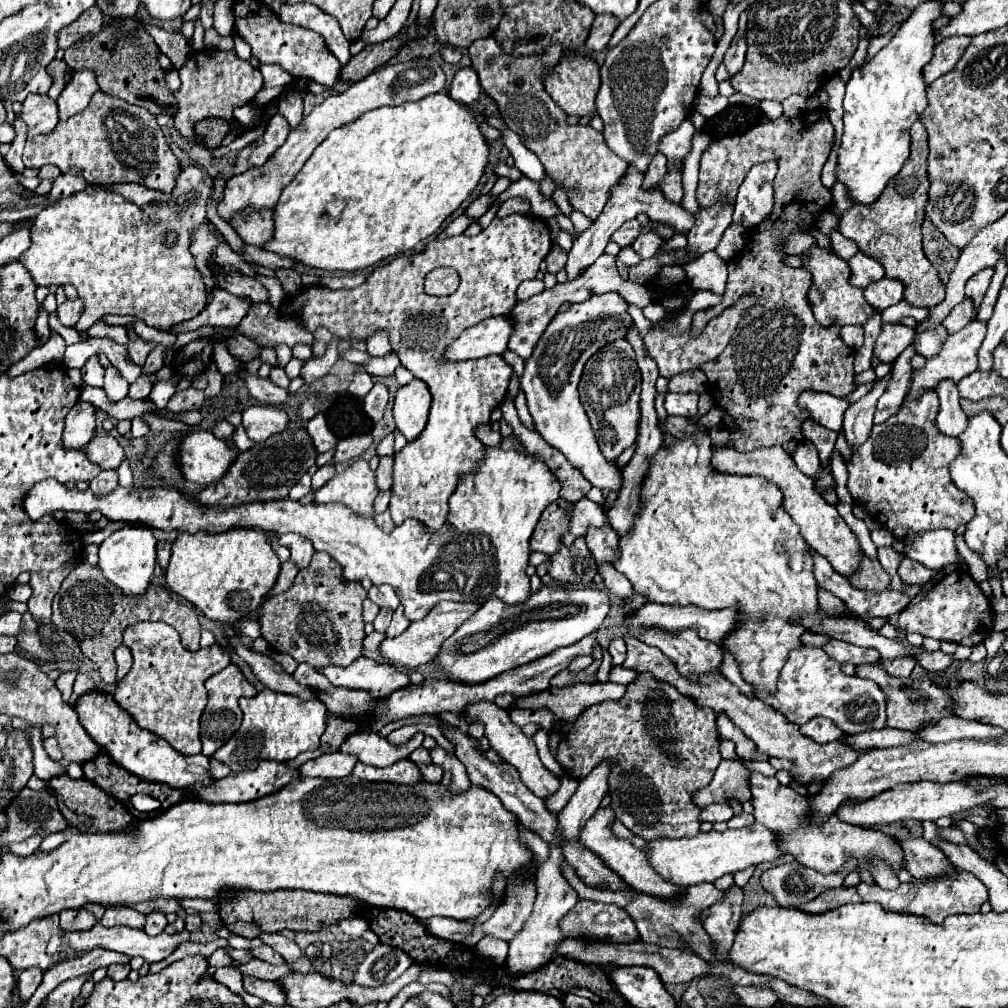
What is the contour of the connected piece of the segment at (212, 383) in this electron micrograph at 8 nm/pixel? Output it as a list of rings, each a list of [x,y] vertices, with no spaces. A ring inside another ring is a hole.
[[[214,361],[205,370],[205,373],[209,381],[204,392],[205,392],[206,398],[211,398],[221,391],[223,376],[219,373],[217,365]]]

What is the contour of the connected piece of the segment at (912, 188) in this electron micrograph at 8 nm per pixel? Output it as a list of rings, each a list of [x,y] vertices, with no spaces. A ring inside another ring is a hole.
[[[921,121],[915,123],[911,131],[911,155],[905,167],[889,181],[881,199],[873,207],[849,207],[843,211],[839,221],[839,231],[853,239],[861,253],[877,259],[885,267],[885,277],[905,283],[905,301],[913,307],[933,307],[945,299],[945,285],[941,283],[937,271],[927,261],[921,247],[921,223],[925,219],[925,205],[929,201],[929,175],[925,171],[929,147],[927,135]]]

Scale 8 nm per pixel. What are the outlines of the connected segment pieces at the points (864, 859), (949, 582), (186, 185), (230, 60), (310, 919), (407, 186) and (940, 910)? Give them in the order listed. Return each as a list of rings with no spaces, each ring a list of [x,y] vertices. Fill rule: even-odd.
[[[751,773],[749,783],[753,793],[751,801],[755,805],[755,821],[769,827],[771,831],[777,831],[777,835],[781,835],[781,849],[793,855],[801,865],[829,875],[833,871],[841,871],[845,859],[853,857],[857,859],[857,873],[863,873],[871,871],[871,861],[877,857],[885,861],[895,875],[905,869],[901,843],[893,835],[879,829],[865,829],[843,823],[835,815],[831,815],[829,819],[825,819],[825,823],[821,823],[821,827],[817,827],[817,823],[809,823],[809,819],[805,819],[805,807],[809,807],[809,803],[805,803],[807,797],[799,795],[793,787],[781,785],[775,777],[765,777],[761,773]]]
[[[955,571],[937,582],[921,603],[905,607],[897,619],[897,629],[903,633],[919,633],[923,637],[939,641],[955,641],[959,645],[973,647],[989,637],[993,621],[993,609],[989,599],[981,593],[977,581],[965,571]]]
[[[189,165],[181,171],[171,201],[163,205],[139,207],[117,193],[105,191],[103,185],[91,185],[85,191],[73,193],[71,197],[63,199],[53,207],[45,207],[37,215],[31,231],[31,247],[23,253],[25,257],[21,255],[19,263],[29,269],[33,281],[41,287],[71,283],[79,291],[79,297],[83,299],[85,307],[74,327],[78,332],[86,331],[97,319],[109,313],[133,315],[155,329],[169,329],[179,321],[195,317],[199,311],[203,311],[207,303],[205,277],[195,267],[195,257],[191,255],[189,247],[193,231],[207,221],[209,193],[209,175],[197,165]],[[181,195],[191,195],[191,199],[179,207],[177,197]],[[171,231],[177,235],[177,239],[173,245],[167,245],[165,237]]]
[[[203,49],[193,53],[187,63],[179,69],[181,77],[181,89],[175,93],[175,99],[179,103],[179,111],[175,113],[175,127],[177,131],[189,139],[191,143],[197,141],[193,125],[201,119],[209,117],[221,117],[221,119],[233,119],[233,109],[239,105],[249,103],[255,93],[263,87],[263,75],[259,69],[253,69],[249,61],[239,59],[231,51],[219,51],[219,49]]]
[[[271,891],[239,893],[233,901],[221,901],[221,919],[225,927],[245,939],[255,939],[261,933],[279,933],[283,929],[291,931],[319,931],[329,925],[337,925],[343,919],[357,917],[357,907],[361,901],[337,897],[329,893],[311,893],[311,891]]]
[[[445,91],[433,93],[417,103],[373,109],[361,119],[331,131],[283,189],[283,199],[275,207],[275,239],[267,243],[265,249],[317,269],[365,269],[385,257],[409,251],[435,235],[443,221],[455,213],[479,185],[487,163],[489,141],[481,133],[477,115],[471,107],[457,103]],[[331,201],[343,201],[343,211],[337,217],[325,211]]]
[[[959,871],[959,877],[941,877],[941,879],[923,879],[915,883],[903,883],[895,891],[885,891],[879,885],[867,885],[859,883],[857,893],[861,901],[873,901],[879,903],[887,911],[899,911],[899,913],[913,913],[913,915],[923,915],[931,919],[931,923],[943,923],[945,917],[949,915],[961,915],[961,913],[977,913],[981,903],[987,901],[987,891],[985,885],[979,883],[975,875],[969,875],[965,871]]]

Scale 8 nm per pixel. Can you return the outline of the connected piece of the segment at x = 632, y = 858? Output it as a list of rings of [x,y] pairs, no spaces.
[[[601,807],[601,809],[587,821],[587,825],[583,827],[579,841],[581,841],[585,847],[589,847],[593,853],[597,853],[597,855],[599,855],[617,875],[621,875],[621,879],[625,879],[625,883],[629,883],[633,889],[645,891],[645,893],[649,893],[649,895],[659,895],[659,897],[665,897],[665,899],[671,899],[671,895],[675,897],[677,893],[681,893],[681,891],[683,891],[681,887],[663,881],[663,879],[649,867],[649,863],[645,861],[645,855],[643,855],[639,849],[635,849],[627,839],[617,839],[617,837],[611,833],[609,823],[611,823],[613,819],[615,819],[613,811],[611,811],[609,807],[605,807],[605,809]]]

